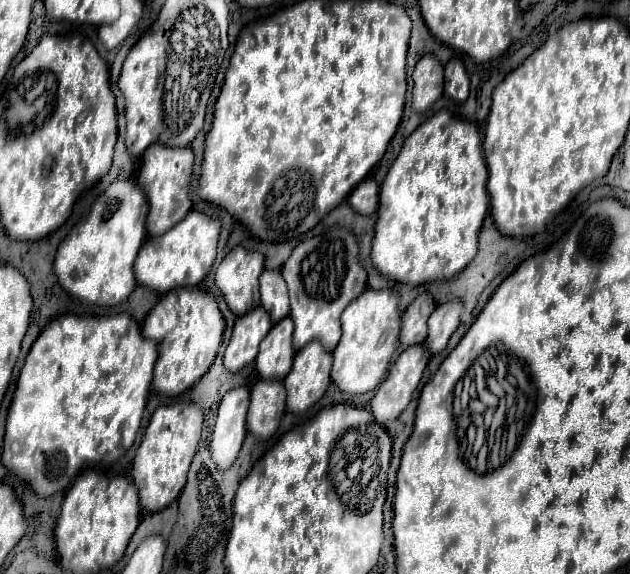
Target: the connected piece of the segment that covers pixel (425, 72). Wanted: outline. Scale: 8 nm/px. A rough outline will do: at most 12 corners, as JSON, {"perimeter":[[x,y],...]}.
{"perimeter":[[424,55],[412,73],[412,109],[424,113],[442,95],[444,69]]}

